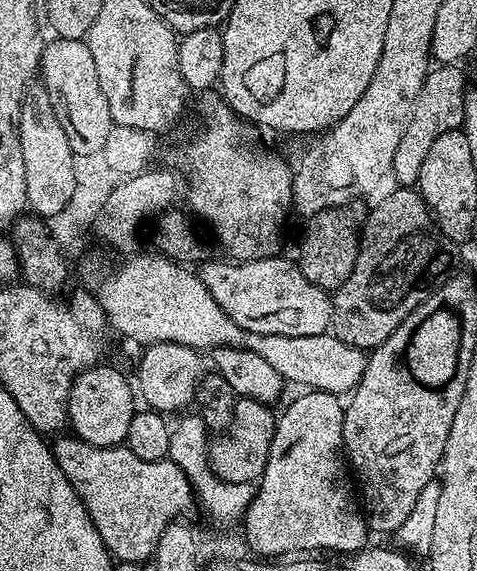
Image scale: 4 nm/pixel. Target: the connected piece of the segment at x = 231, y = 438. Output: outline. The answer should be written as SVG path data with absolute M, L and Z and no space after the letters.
M238 397L234 402L232 423L217 435L209 438L210 469L228 484L257 482L268 463L268 451L272 447L276 413L271 406L256 399Z

